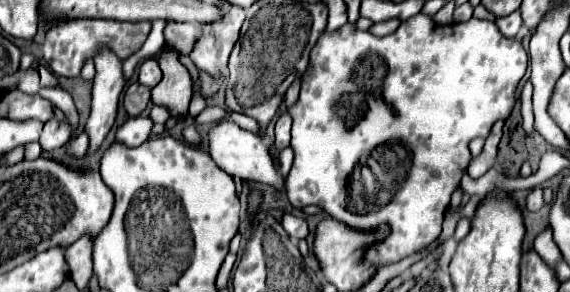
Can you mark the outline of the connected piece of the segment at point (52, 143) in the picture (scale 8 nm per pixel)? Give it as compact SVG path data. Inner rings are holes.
M49 120L45 122L45 128L39 136L41 152L51 152L55 148L61 148L69 138L71 138L71 126L67 122L61 124L59 120Z

